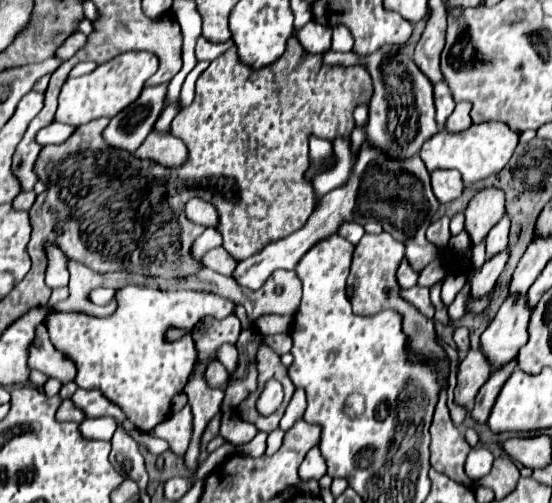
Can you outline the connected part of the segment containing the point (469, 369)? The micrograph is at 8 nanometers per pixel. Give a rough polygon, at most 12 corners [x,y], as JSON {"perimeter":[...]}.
{"perimeter":[[470,350],[458,368],[454,400],[470,406],[492,364]]}

